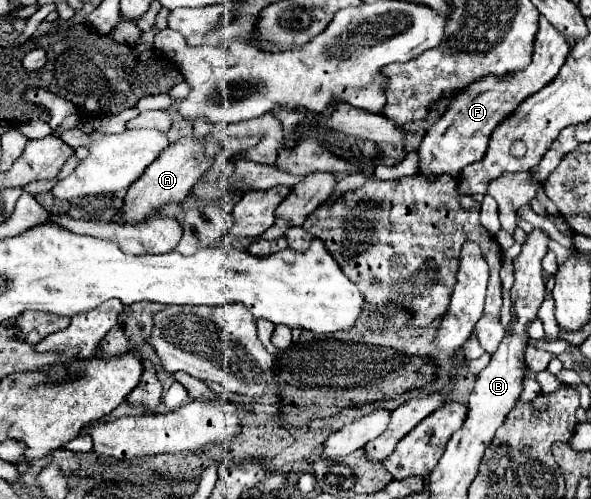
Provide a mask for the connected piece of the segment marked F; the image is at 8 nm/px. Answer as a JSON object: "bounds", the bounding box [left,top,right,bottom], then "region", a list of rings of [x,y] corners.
{"bounds":[418,17,568,179],"region":[[[540,17],[540,29],[536,35],[534,45],[534,57],[532,63],[518,73],[506,75],[506,79],[498,79],[494,75],[488,75],[480,79],[478,83],[472,83],[466,91],[458,93],[452,101],[448,111],[428,129],[426,137],[422,139],[418,147],[418,175],[426,173],[430,179],[436,179],[438,175],[450,175],[458,177],[460,171],[480,161],[486,155],[486,147],[490,141],[492,131],[530,95],[538,93],[544,85],[548,85],[564,65],[568,57],[568,43],[562,37],[560,31],[556,31],[544,17]]]}

